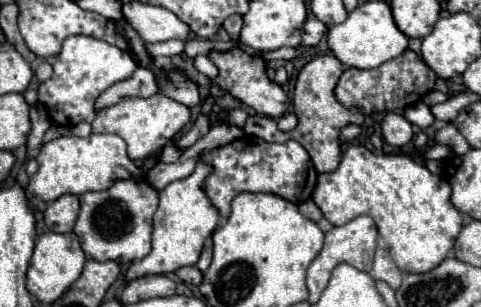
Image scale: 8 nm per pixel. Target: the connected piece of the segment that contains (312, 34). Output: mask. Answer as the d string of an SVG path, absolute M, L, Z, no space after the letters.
M309 19L303 27L303 45L317 45L321 41L321 37L325 35L327 27L325 23L321 23L319 19Z

